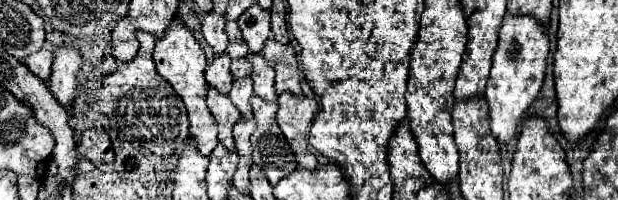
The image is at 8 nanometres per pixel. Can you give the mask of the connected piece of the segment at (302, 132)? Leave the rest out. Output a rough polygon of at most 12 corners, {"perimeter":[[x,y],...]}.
{"perimeter":[[278,96],[278,126],[298,166],[318,164],[308,144],[308,130],[318,102]]}

